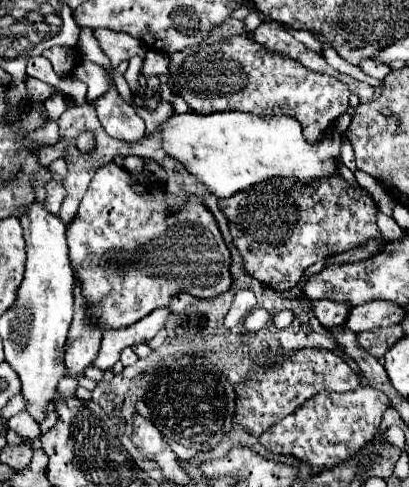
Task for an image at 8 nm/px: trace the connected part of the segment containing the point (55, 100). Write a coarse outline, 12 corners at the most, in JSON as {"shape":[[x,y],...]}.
{"shape":[[60,93],[43,105],[50,120],[57,120],[67,109]]}

